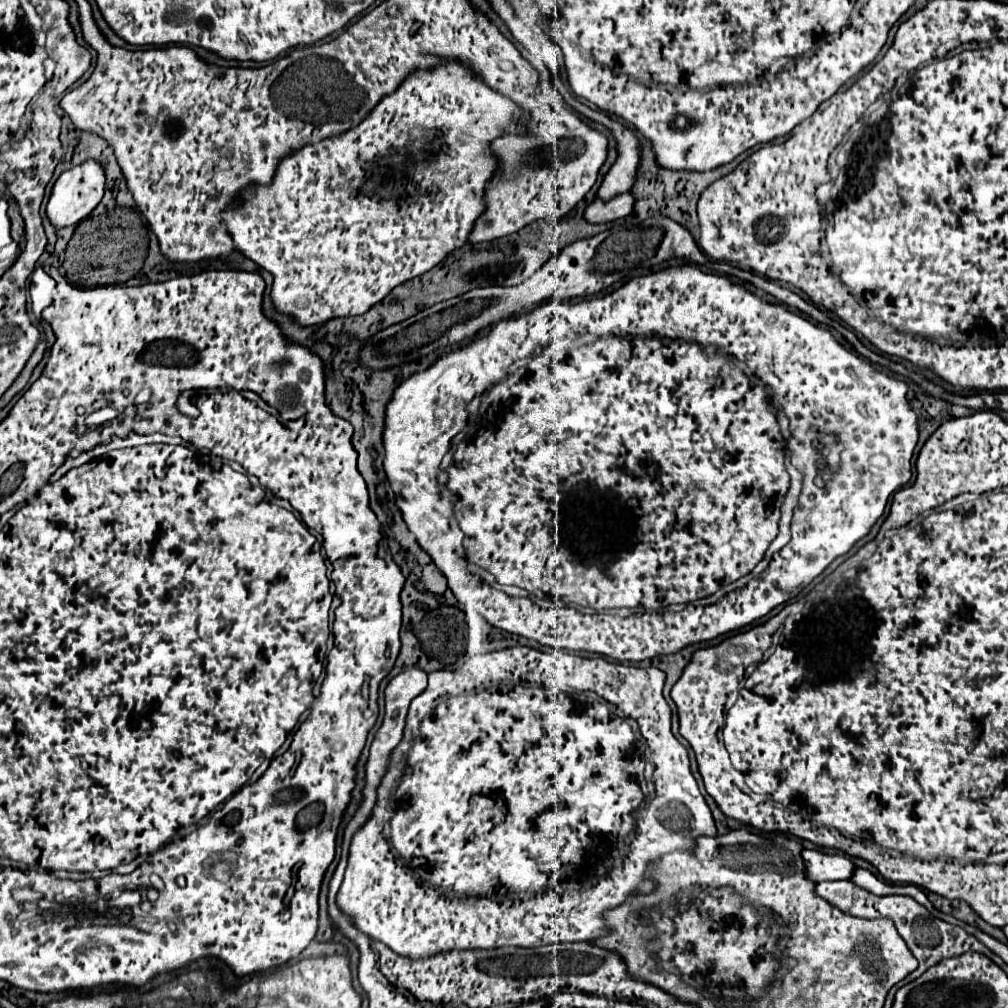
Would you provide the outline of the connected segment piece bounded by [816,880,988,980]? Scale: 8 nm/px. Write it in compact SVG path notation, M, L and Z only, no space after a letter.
M852 880L820 882L816 892L820 896L824 896L830 904L838 906L840 910L844 910L848 914L854 914L860 918L890 918L890 920L894 920L900 936L904 938L904 942L908 944L908 948L912 950L912 954L920 962L916 972L912 972L912 980L916 980L922 972L926 972L930 966L938 964L944 958L952 958L952 956L958 956L958 954L968 952L968 950L978 950L978 952L988 950L976 936L968 934L962 926L952 926L952 924L932 916L922 904L918 904L910 896L876 896L876 894L860 888Z

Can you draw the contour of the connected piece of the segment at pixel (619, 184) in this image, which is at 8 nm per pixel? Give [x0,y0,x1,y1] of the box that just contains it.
[554,76,642,200]

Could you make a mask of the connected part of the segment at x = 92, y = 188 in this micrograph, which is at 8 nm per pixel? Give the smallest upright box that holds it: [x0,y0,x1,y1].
[46,160,106,228]

